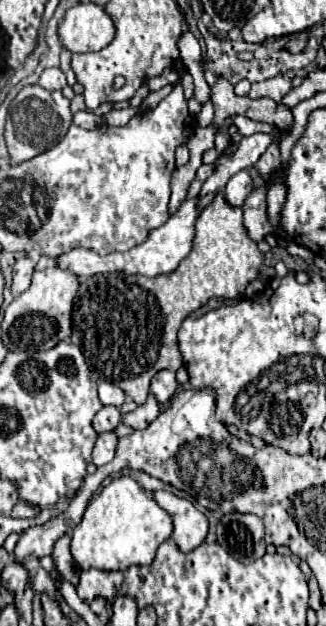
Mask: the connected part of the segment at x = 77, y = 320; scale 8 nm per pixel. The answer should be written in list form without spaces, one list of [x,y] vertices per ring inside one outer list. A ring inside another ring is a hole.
[[[219,191],[213,201],[199,213],[195,223],[193,249],[173,273],[159,277],[103,273],[79,279],[79,293],[75,297],[75,309],[71,313],[71,339],[73,343],[81,343],[81,353],[87,361],[87,367],[97,375],[97,379],[119,385],[135,403],[141,405],[147,399],[149,381],[157,371],[177,371],[183,365],[183,357],[177,345],[177,331],[183,319],[201,305],[205,305],[211,297],[241,299],[241,295],[245,293],[245,285],[259,277],[261,263],[263,253],[257,249],[257,243],[247,235],[247,229],[243,225],[243,211],[239,207],[227,205],[223,191]]]

